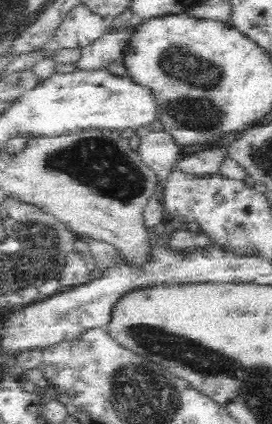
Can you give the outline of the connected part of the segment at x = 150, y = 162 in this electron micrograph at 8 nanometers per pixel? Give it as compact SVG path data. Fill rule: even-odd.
M150 131L146 135L139 138L140 144L136 147L139 157L145 162L146 166L150 166L152 170L158 175L159 187L167 185L167 177L171 170L175 169L174 165L179 160L179 145L171 137L170 133L163 131Z

